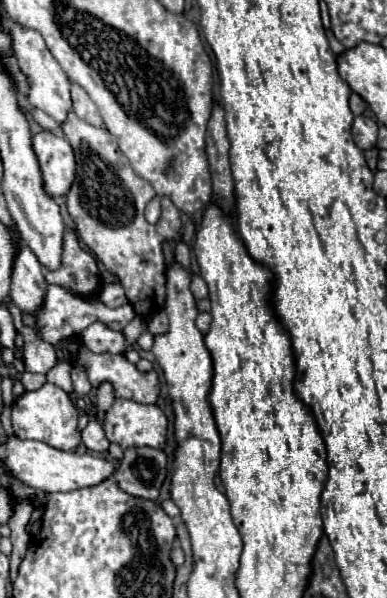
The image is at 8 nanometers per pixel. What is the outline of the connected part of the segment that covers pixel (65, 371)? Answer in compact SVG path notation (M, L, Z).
M60 359L60 361L48 371L46 379L48 379L50 383L58 385L60 389L64 389L66 393L72 393L74 387L72 387L72 379L70 379L70 369L72 369L70 363L64 361L64 359Z

